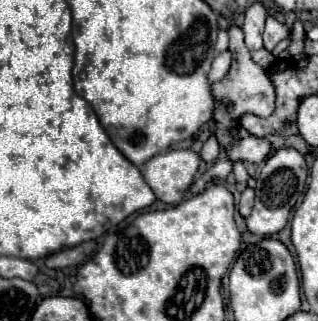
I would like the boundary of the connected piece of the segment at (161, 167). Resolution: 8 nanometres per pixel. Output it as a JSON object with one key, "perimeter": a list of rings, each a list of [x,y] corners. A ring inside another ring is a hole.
{"perimeter":[[[192,148],[168,150],[150,158],[142,166],[142,174],[156,198],[166,204],[176,204],[194,180],[200,166],[200,154]]]}

